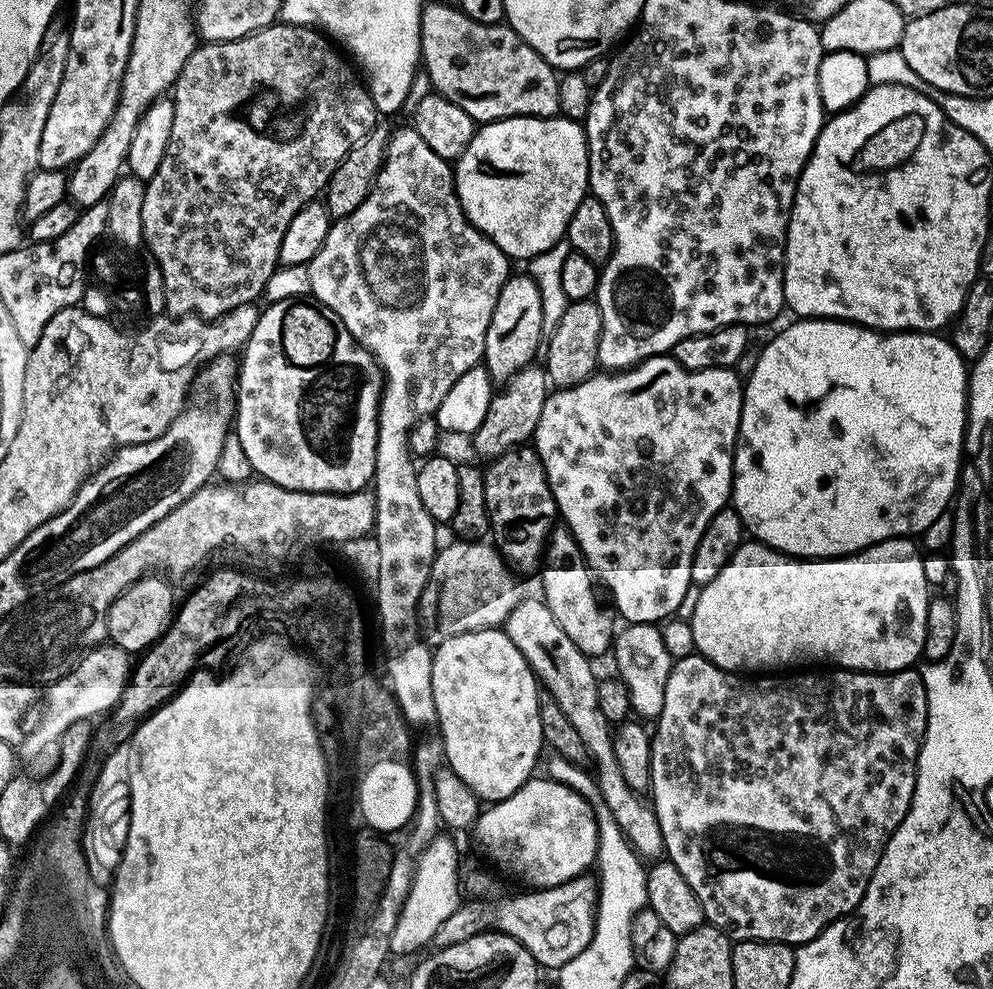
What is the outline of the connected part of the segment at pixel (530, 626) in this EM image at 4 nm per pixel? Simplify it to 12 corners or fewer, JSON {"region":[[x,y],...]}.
{"region":[[543,599],[502,630],[578,730],[614,822],[645,861],[656,812],[622,778],[593,661]]}

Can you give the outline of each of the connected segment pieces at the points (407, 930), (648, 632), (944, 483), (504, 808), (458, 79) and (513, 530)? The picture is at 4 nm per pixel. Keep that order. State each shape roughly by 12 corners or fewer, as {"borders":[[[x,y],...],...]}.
{"borders":[[[438,834],[416,873],[392,956],[431,945],[462,903],[460,852]],[[627,623],[613,639],[632,712],[662,714],[674,658],[655,624]],[[800,318],[746,377],[731,507],[839,558],[958,492],[969,365]],[[528,780],[474,825],[481,850],[533,889],[593,867],[590,802]],[[425,3],[420,59],[473,122],[560,111],[507,23]],[[535,447],[483,474],[494,547],[517,573],[541,567],[558,518]]]}

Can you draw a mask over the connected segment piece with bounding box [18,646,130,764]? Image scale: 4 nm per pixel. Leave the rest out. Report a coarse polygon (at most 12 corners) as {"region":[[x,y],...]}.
{"region":[[86,652],[47,687],[19,759],[55,761],[66,730],[119,705],[129,653]]}

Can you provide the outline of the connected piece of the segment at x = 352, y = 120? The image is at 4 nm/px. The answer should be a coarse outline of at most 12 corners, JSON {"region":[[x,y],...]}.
{"region":[[323,31],[201,43],[142,198],[173,318],[259,301],[378,123]]}

